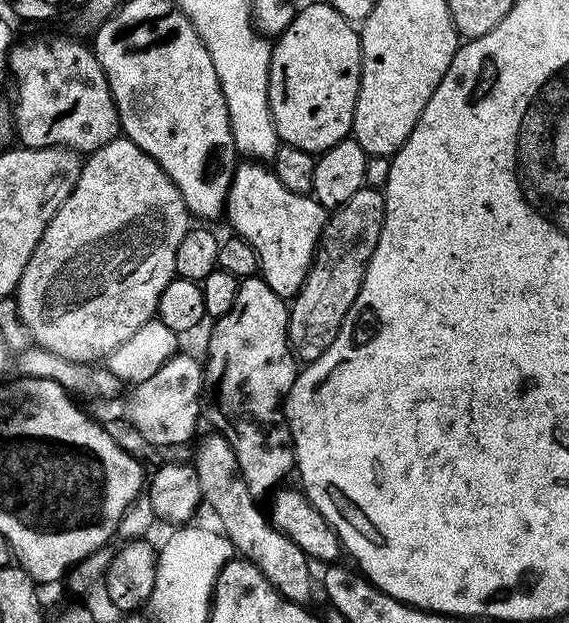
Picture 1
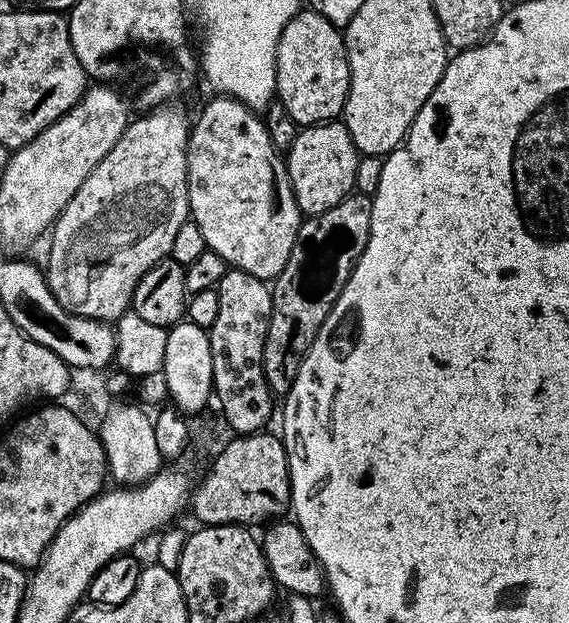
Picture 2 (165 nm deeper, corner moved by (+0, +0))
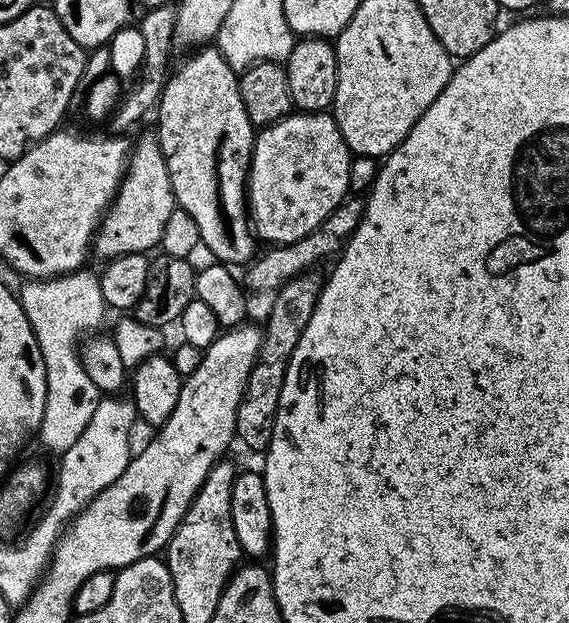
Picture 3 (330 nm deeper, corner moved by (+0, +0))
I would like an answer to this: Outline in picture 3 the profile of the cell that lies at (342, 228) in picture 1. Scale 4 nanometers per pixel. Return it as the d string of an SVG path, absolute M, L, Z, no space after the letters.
M315 271L303 272L301 276L295 276L290 282L283 284L271 297L272 309L268 312L268 325L263 325L262 328L260 353L256 356L256 365L250 370L242 402L238 402L236 419L236 440L257 454L268 450L268 444L274 434L278 398L282 394L286 366L294 354L294 346L298 346L298 338L302 338L302 330L306 330L306 322L310 322L310 314L314 314L314 306L320 297L322 280L316 275Z

